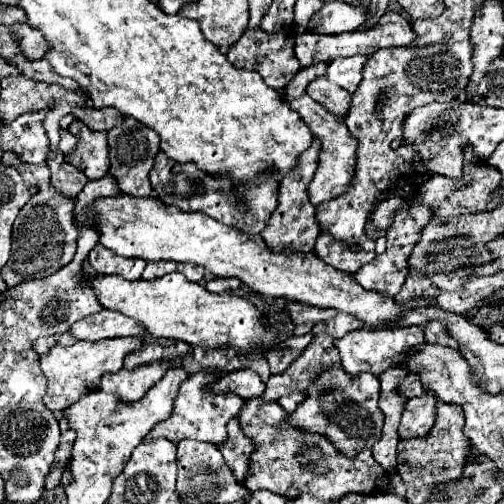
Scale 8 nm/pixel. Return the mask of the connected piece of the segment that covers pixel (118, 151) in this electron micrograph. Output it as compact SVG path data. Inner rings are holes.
M121 117L123 121L107 131L109 137L109 159L111 159L111 169L109 173L119 181L119 189L127 195L151 195L151 183L149 183L149 173L155 163L155 155L159 151L159 135L135 121L135 117Z

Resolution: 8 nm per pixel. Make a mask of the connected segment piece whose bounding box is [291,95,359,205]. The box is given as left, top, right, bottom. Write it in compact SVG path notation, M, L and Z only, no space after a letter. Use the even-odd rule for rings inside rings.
M303 95L299 101L293 101L291 107L303 117L303 121L309 125L311 133L321 139L319 167L315 171L315 177L313 177L311 185L309 185L311 203L319 205L323 201L331 201L331 199L347 193L347 185L351 185L351 177L355 175L355 149L359 147L359 141L355 141L351 137L343 119L335 117L333 113L327 113L327 109L323 109L309 95Z

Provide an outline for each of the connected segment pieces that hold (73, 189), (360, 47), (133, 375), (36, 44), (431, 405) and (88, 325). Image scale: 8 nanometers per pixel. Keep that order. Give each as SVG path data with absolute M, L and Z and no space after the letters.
M51 151L49 155L51 157L47 159L47 165L51 169L51 187L59 189L59 193L63 193L63 197L75 199L77 193L87 183L87 177L79 169L75 169L73 165L67 165L63 153Z
M385 13L381 17L381 21L365 31L365 33L339 33L339 35L317 35L317 33L301 33L301 35L295 35L295 57L297 61L301 63L301 67L307 67L315 61L331 61L335 57L351 57L351 55L371 55L375 53L377 49L385 49L385 47L405 47L405 45L411 45L415 33L413 33L413 27L407 19L401 19L399 13Z
M155 363L155 365L141 365L133 371L119 369L119 373L105 373L101 377L99 391L109 391L121 397L121 401L137 401L141 399L149 387L153 387L169 367L175 363Z
M19 23L19 29L11 27L11 33L15 35L21 53L29 61L35 61L35 59L43 57L43 53L47 51L47 43L45 43L43 35L37 29L31 29L27 23Z
M431 393L423 397L413 397L405 403L401 425L397 429L399 439L423 437L435 423L435 397Z
M103 309L91 317L85 317L83 321L77 321L69 331L75 339L87 339L87 341L99 341L107 337L127 337L127 335L143 335L145 329L131 317L121 315L111 309Z

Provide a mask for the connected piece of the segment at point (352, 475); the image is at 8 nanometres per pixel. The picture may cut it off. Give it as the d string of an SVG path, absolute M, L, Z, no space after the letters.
M249 399L241 413L239 413L239 423L241 429L247 437L253 439L255 443L255 453L251 455L251 471L247 477L247 489L251 491L259 491L259 489L267 489L271 493L283 495L283 497L299 497L303 493L311 493L313 497L331 501L331 499L339 499L347 493L375 493L377 491L377 481L379 477L385 477L385 469L373 459L371 449L363 449L363 453L359 453L359 457L343 457L335 445L331 445L331 441L327 441L327 437L319 437L319 433L307 433L305 429L295 429L295 425L291 425L287 421L287 413L283 411L283 407L279 403L263 403L261 399Z

